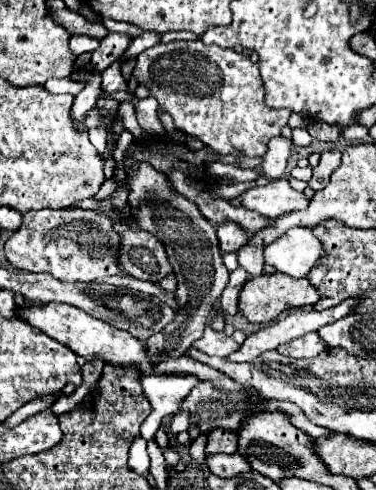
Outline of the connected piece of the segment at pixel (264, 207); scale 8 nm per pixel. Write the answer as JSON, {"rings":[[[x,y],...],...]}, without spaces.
{"rings":[[[277,179],[267,183],[265,187],[255,187],[245,191],[243,207],[251,211],[259,211],[261,215],[275,219],[291,211],[301,211],[309,205],[309,199],[303,191],[295,191],[287,179]]]}

